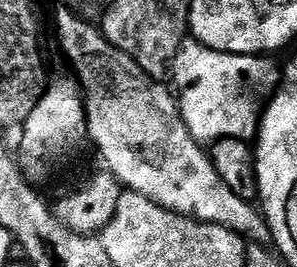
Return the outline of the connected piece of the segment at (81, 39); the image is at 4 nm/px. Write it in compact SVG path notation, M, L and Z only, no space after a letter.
M85 19L77 23L75 75L85 101L89 139L97 146L98 153L105 158L105 163L109 166L106 168L117 178L117 182L122 188L137 191L143 197L155 201L163 209L188 215L191 219L198 219L200 223L223 225L242 237L248 237L254 244L268 244L271 236L264 214L250 200L235 197L235 193L231 193L231 189L223 185L206 148L191 137L181 116L181 108L177 106L174 92L168 86L165 88L164 82L145 74L144 69L130 55L115 49L115 45L107 42L100 30L94 24L92 27L90 23Z

